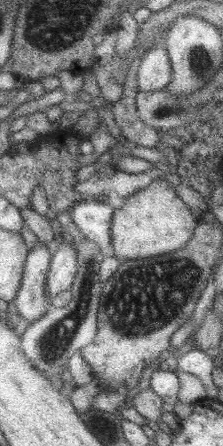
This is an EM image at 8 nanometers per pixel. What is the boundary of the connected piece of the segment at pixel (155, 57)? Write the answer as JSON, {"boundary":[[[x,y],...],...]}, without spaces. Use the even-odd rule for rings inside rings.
{"boundary":[[[163,45],[147,51],[139,65],[138,90],[153,92],[163,90],[172,83],[172,72],[168,52]]]}

